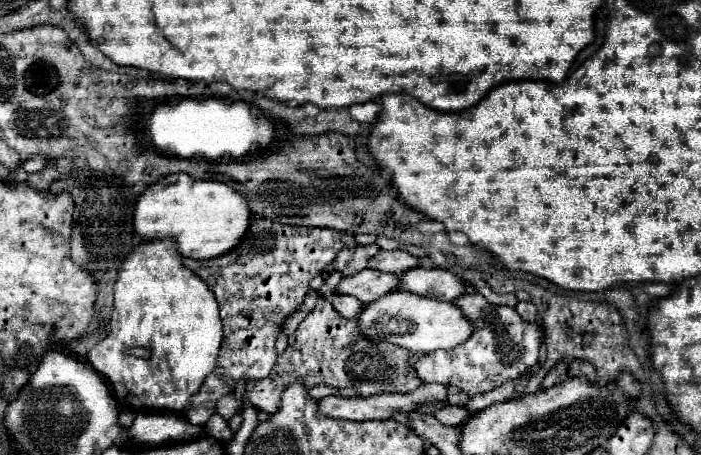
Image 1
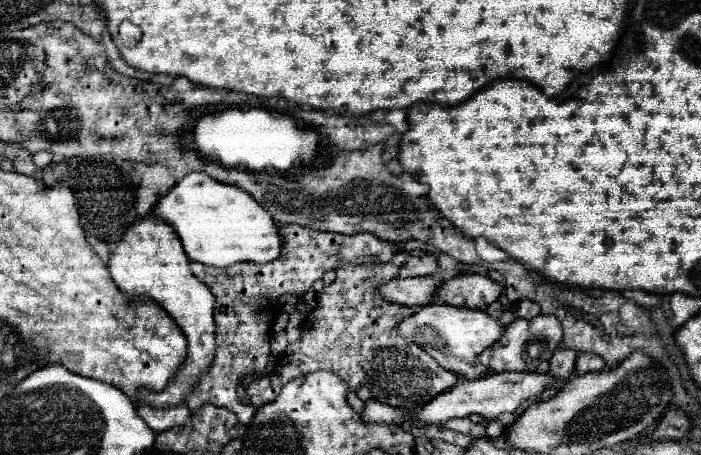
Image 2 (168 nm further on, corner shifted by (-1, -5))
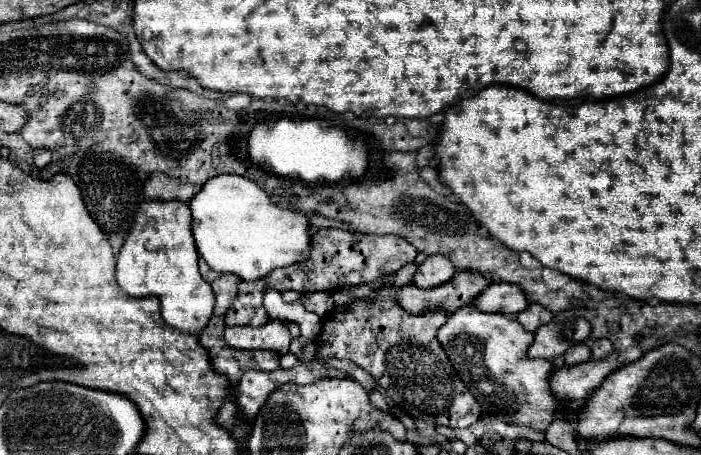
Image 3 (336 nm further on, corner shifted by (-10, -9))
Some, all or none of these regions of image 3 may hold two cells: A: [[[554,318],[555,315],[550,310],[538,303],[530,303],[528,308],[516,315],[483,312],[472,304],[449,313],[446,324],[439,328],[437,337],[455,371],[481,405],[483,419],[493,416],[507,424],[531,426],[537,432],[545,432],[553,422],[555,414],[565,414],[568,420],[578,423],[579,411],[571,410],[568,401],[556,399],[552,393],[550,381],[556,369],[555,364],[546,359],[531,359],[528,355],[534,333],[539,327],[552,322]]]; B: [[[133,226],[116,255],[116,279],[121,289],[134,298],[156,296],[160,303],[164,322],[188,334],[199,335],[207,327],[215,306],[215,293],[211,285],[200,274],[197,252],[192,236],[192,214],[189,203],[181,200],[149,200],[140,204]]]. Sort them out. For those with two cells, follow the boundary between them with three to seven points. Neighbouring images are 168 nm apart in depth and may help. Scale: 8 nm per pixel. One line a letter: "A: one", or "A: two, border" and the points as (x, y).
A: two, border (516, 315), (516, 319), (528, 331), (533, 333)
B: one

